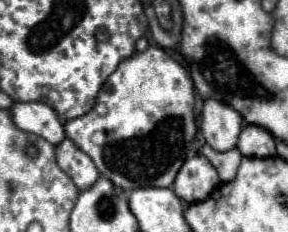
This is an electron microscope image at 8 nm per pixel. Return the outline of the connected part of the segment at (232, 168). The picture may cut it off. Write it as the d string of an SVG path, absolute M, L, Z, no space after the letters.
M205 145L201 149L201 153L213 163L213 167L217 169L221 181L235 179L235 173L237 173L239 161L241 161L241 153L237 149L231 149L227 153L219 153L219 151L213 151L209 145Z

